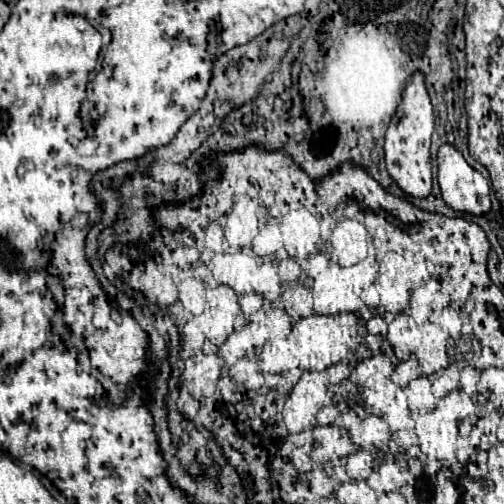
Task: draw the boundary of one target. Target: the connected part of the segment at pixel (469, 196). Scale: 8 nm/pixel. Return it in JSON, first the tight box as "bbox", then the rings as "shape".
{"bbox":[438,144,490,216],"shape":[[[450,144],[438,150],[438,182],[444,202],[458,212],[482,216],[490,212],[490,186]]]}

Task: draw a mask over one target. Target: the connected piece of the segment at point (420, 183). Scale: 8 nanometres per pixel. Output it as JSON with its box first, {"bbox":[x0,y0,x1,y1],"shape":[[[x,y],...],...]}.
{"bbox":[384,72,434,198],"shape":[[[416,72],[404,90],[402,104],[398,106],[384,142],[386,168],[392,180],[402,188],[404,194],[412,198],[428,198],[432,192],[432,160],[430,160],[430,136],[434,130],[434,112],[424,88],[424,78]]]}

